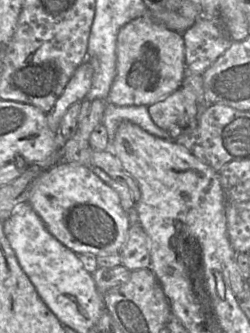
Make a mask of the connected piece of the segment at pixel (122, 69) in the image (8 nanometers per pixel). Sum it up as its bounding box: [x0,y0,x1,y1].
[106,16,187,106]

